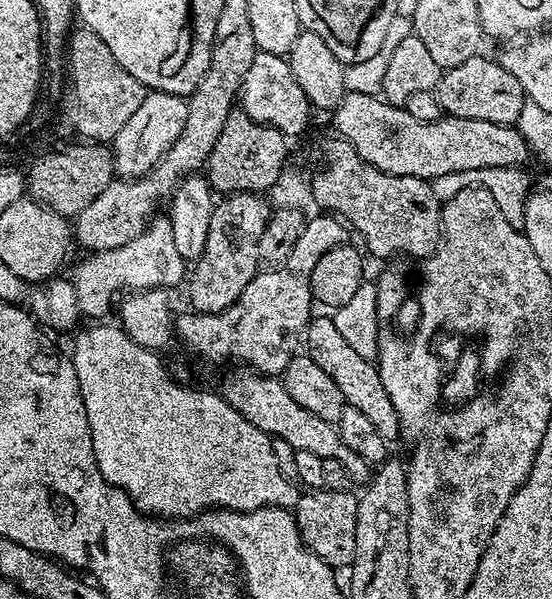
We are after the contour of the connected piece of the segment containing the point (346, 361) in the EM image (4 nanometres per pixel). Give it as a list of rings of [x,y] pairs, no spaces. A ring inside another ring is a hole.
[[[313,317],[304,328],[302,346],[306,354],[338,384],[345,403],[358,408],[358,412],[362,412],[370,424],[374,424],[378,436],[382,436],[389,444],[400,438],[398,412],[394,412],[394,404],[390,404],[390,396],[386,396],[386,388],[382,388],[379,369],[369,359],[358,356],[350,344],[346,344],[342,332],[338,332],[335,317]]]

